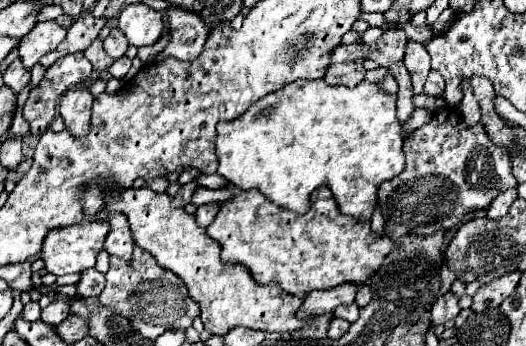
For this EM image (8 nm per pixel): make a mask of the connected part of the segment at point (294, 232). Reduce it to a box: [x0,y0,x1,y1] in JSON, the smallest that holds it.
[207,185,395,295]

